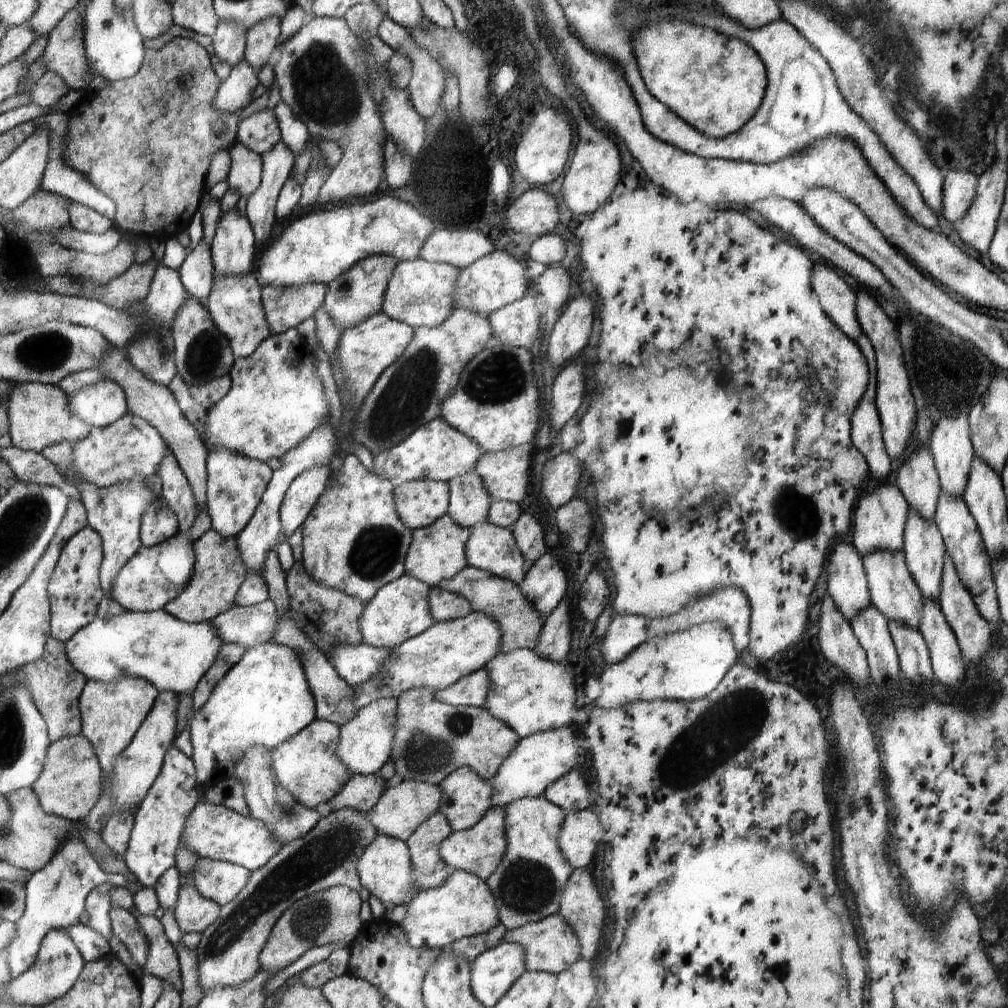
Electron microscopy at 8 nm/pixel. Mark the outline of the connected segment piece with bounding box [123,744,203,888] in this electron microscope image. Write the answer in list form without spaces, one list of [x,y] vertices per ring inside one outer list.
[[[173,744],[164,754],[158,778],[134,814],[135,823],[131,830],[127,851],[123,856],[129,871],[136,876],[139,886],[153,888],[158,878],[168,868],[175,866],[176,849],[181,842],[185,822],[202,795],[202,788],[196,780],[193,760]]]

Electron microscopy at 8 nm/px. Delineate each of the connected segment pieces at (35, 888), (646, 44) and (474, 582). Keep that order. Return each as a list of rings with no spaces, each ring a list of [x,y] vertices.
[[[81,823],[72,825],[63,843],[59,844],[54,858],[42,870],[33,873],[25,884],[25,909],[14,923],[15,932],[6,946],[6,960],[12,978],[21,975],[34,964],[48,931],[65,929],[70,924],[79,922],[80,914],[86,910],[87,896],[104,883],[111,884],[112,887],[122,887],[125,884],[125,876],[119,873],[106,873],[99,868],[92,848],[83,838]]]
[[[660,22],[650,30],[646,28],[638,32],[636,52],[637,64],[648,90],[672,112],[709,137],[724,138],[735,133],[750,122],[762,106],[767,87],[765,64],[760,60],[759,53],[739,38],[722,36],[714,30],[684,22]]]
[[[467,566],[458,575],[454,575],[452,579],[447,581],[444,580],[438,586],[444,591],[466,597],[472,604],[473,611],[482,611],[491,617],[495,617],[503,630],[501,652],[506,653],[515,649],[534,650],[537,647],[546,618],[540,616],[515,581],[493,575],[484,569]]]

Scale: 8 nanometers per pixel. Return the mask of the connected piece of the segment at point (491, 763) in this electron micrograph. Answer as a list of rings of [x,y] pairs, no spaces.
[[[419,687],[402,692],[397,697],[397,722],[393,738],[391,758],[399,780],[417,780],[440,785],[451,772],[460,767],[468,767],[476,771],[484,780],[491,781],[498,774],[499,768],[507,760],[517,743],[519,734],[504,721],[492,716],[485,707],[451,705],[440,702],[434,689]]]

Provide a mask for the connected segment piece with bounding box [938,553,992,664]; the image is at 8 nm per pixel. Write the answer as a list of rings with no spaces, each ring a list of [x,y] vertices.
[[[948,553],[945,554],[938,603],[944,618],[947,620],[948,626],[950,626],[956,635],[961,655],[964,658],[970,659],[972,662],[980,664],[986,658],[985,655],[990,649],[992,628],[976,608],[970,592],[962,584],[951,561],[951,556]]]

